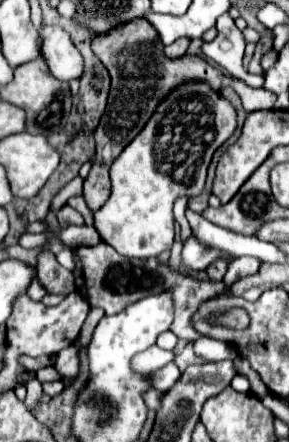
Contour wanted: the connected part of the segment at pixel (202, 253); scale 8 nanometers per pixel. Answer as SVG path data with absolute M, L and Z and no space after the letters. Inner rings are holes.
M194 236L188 238L188 242L184 244L184 250L182 250L182 262L192 270L206 270L212 262L216 262L220 258L232 262L232 258L228 254L224 254L220 250L204 248Z

